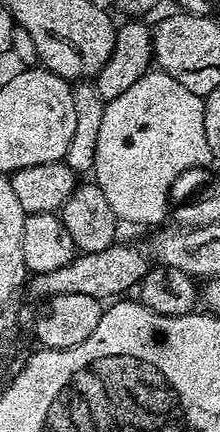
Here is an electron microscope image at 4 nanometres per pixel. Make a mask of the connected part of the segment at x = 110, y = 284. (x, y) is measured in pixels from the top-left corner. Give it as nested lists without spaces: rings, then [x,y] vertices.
[[[114,243],[109,249],[98,253],[81,253],[74,256],[67,267],[59,267],[56,271],[35,273],[28,278],[28,292],[33,292],[37,299],[54,297],[55,295],[91,295],[98,299],[117,299],[134,287],[141,284],[143,275],[151,268],[151,261],[133,245]]]

